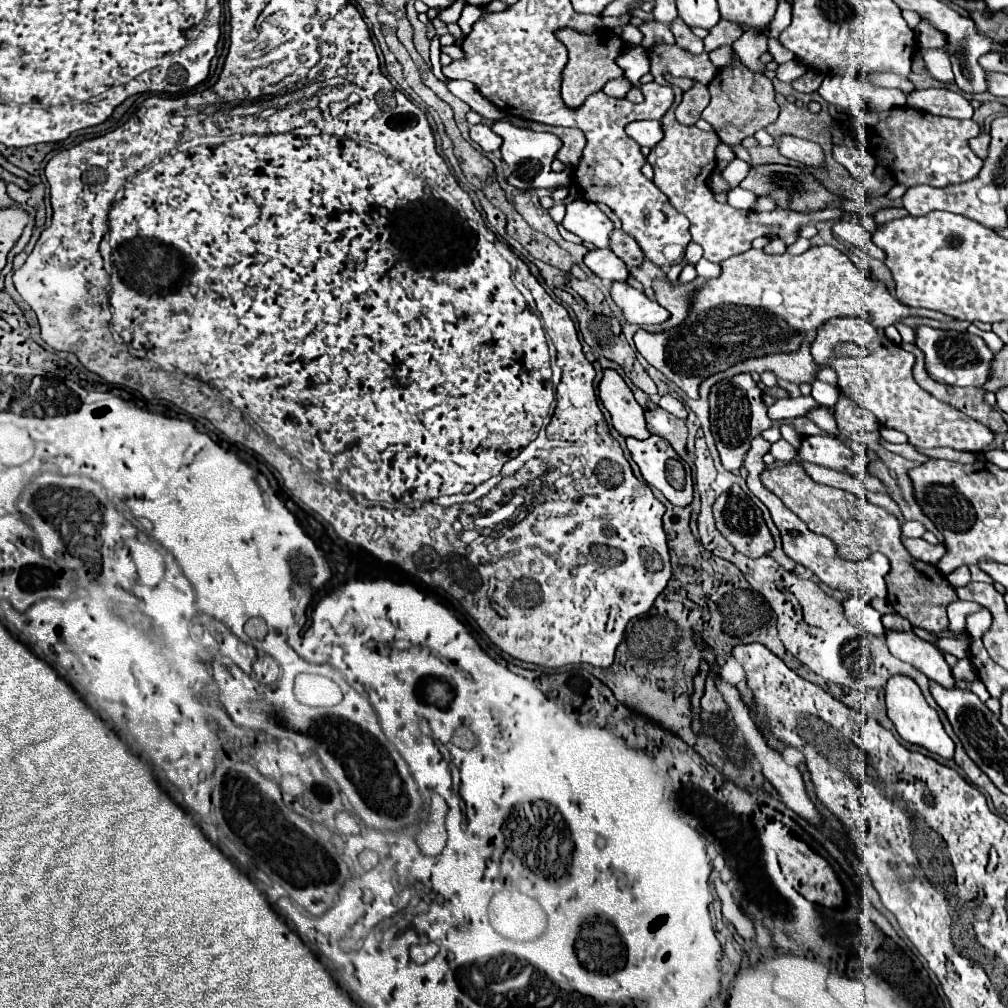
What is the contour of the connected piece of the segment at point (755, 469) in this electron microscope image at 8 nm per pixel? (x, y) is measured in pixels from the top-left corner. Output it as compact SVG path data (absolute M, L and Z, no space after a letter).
M756 436L752 440L752 448L748 450L746 454L746 460L744 460L744 470L748 472L746 476L746 484L750 488L752 494L756 494L764 504L766 508L770 510L772 514L772 520L776 524L776 528L780 530L780 536L782 536L782 546L784 546L784 552L798 564L802 564L804 568L812 570L820 582L824 582L826 586L834 588L834 590L844 590L844 592L864 592L868 598L886 598L886 582L884 582L884 576L888 574L888 560L884 554L880 552L874 552L870 554L866 560L862 562L852 562L852 560L842 560L836 556L836 548L834 544L826 538L826 536L820 536L820 534L814 534L806 528L806 524L794 514L790 512L782 500L772 494L760 480L760 474L766 470L766 464L762 460L762 456L770 450L770 442L764 440L762 436Z

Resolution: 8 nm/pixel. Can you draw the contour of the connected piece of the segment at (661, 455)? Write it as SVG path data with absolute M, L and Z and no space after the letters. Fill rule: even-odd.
M630 436L626 438L626 446L648 484L658 488L676 506L686 506L692 502L692 488L676 490L666 480L664 464L668 458L678 458L678 454L664 438L650 436L646 440L638 440Z

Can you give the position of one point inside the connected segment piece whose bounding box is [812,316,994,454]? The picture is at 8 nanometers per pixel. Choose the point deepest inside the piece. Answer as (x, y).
(882, 382)

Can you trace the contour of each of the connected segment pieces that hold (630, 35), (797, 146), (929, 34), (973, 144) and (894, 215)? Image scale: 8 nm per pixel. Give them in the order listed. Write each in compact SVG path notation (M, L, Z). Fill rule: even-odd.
M624 24L622 26L622 38L630 44L630 46L640 46L640 30L632 24Z
M782 134L776 142L776 148L782 156L802 162L804 166L820 166L824 162L822 148L804 138L796 138L792 134Z
M920 20L920 24L914 30L916 34L916 39L918 45L924 48L946 48L948 46L948 38L940 32L940 30L936 30L928 20Z
M980 132L978 136L970 138L970 150L980 156L980 158L986 158L986 150L988 150L988 144L990 144L990 136L986 132Z
M886 208L886 210L880 210L874 214L874 220L878 224L886 224L886 222L892 222L892 220L898 220L898 218L904 218L908 216L908 212L904 208Z

